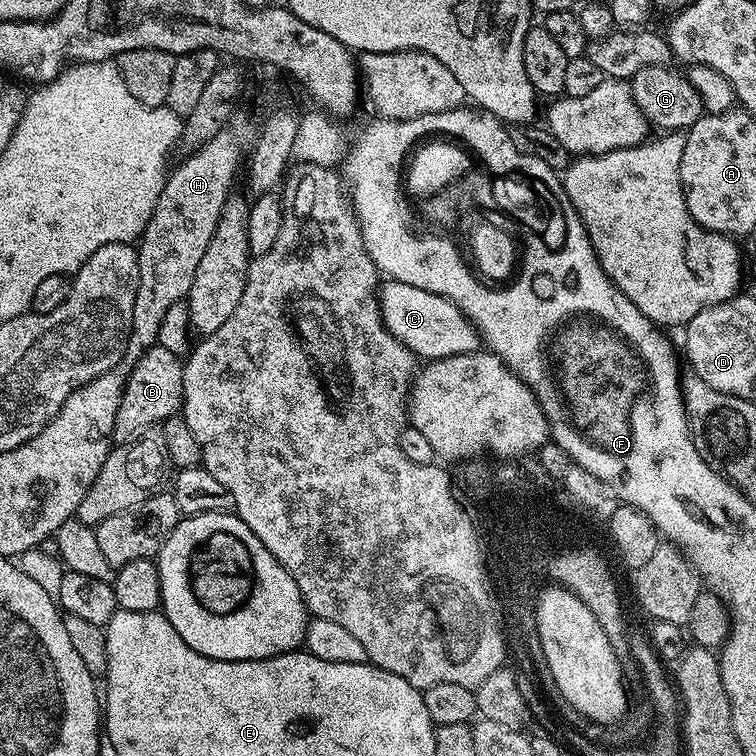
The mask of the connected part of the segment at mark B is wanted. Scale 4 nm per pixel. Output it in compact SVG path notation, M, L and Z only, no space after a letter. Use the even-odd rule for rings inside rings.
M159 342L153 348L144 351L140 361L133 366L131 374L128 375L122 400L114 418L112 439L116 444L127 444L137 439L143 433L140 432L143 428L148 428L151 424L163 425L165 420L169 420L181 411L184 402L183 373L184 366L181 357L163 348Z

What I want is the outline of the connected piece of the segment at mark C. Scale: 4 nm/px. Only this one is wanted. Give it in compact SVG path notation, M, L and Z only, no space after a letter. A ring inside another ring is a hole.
M388 280L379 285L378 299L380 317L384 319L384 325L390 330L392 337L405 344L421 361L441 360L447 356L470 354L481 347L482 341L476 325L465 316L463 310L455 302L448 300L445 296L439 296L430 290L418 290L418 286L410 286L406 282Z

